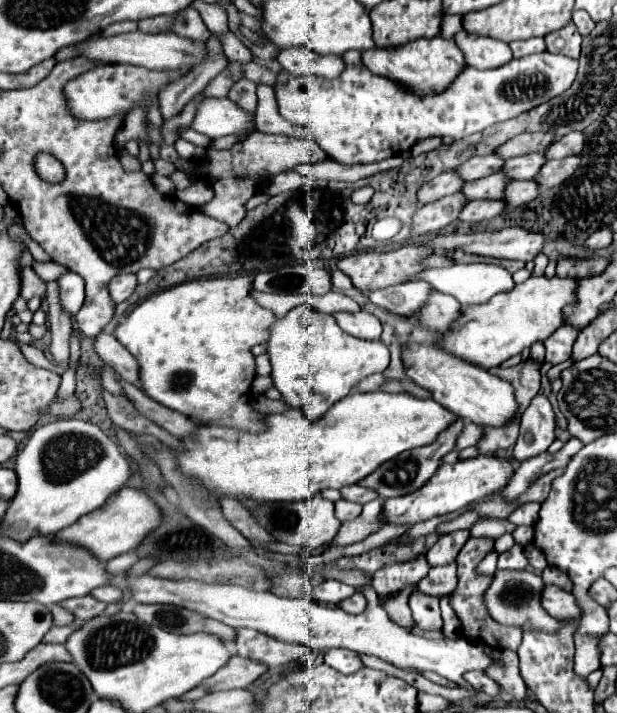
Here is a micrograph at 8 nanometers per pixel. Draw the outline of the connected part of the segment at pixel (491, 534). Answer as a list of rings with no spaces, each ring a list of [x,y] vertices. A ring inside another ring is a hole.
[[[482,516],[478,518],[478,522],[474,522],[474,526],[470,528],[470,536],[486,536],[486,538],[500,538],[506,532],[514,532],[516,526],[510,520],[504,518],[490,518],[490,516]]]

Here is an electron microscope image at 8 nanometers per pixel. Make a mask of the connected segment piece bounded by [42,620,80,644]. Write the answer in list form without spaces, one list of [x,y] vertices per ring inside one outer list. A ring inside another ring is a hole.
[[[76,620],[76,624],[72,624],[70,628],[56,628],[56,626],[52,626],[50,628],[50,632],[42,638],[42,642],[46,642],[46,644],[64,644],[66,642],[66,636],[70,636],[70,632],[74,630],[74,628],[78,628],[78,620]]]

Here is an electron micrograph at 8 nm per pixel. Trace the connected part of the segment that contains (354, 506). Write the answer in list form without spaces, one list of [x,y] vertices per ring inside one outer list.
[[[338,500],[334,506],[336,506],[336,516],[338,516],[338,520],[354,520],[354,518],[358,518],[360,512],[362,512],[362,504],[358,504],[358,502]]]

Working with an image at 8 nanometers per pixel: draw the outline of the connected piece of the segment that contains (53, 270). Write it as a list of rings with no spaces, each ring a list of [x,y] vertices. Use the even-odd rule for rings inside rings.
[[[34,260],[34,264],[32,264],[32,268],[34,268],[34,272],[38,274],[38,278],[44,280],[44,282],[52,282],[54,278],[62,276],[62,272],[68,272],[68,270],[62,268],[60,264],[52,264],[52,262],[36,262],[36,260]]]

